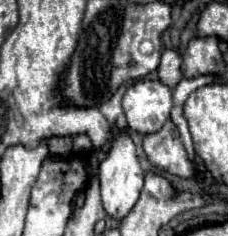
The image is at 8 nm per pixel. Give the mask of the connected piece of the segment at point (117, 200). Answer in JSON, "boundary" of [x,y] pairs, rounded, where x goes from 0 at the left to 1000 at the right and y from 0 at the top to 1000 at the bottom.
{"boundary":[[[496,538],[496,589],[487,589],[487,623],[461,657],[461,674],[443,682],[434,708],[434,767],[443,767],[443,843],[452,843],[452,877],[469,894],[469,911],[504,919],[504,928],[539,928],[583,869],[610,843],[610,818],[627,801],[627,758],[636,733],[610,699],[610,674],[592,657],[592,614],[557,564],[557,547],[522,547]]]}

